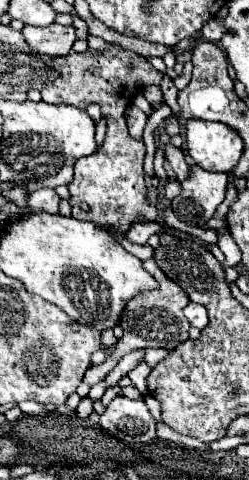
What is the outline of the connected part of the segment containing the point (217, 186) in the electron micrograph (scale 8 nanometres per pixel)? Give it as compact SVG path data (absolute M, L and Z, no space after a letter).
M190 168L188 180L182 182L182 194L172 200L174 214L190 226L202 226L224 200L226 180L228 174Z

